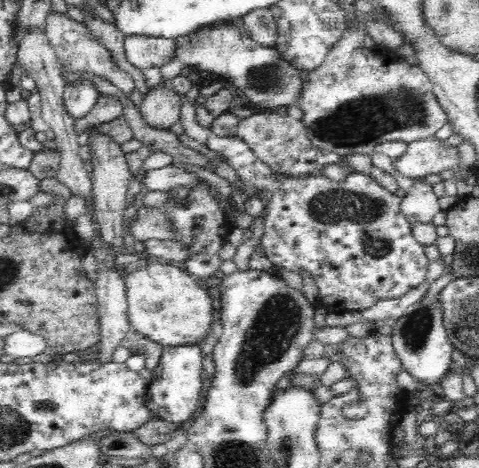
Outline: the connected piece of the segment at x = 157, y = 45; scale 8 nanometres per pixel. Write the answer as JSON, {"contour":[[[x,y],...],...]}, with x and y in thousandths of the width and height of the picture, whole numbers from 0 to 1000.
{"contour":[[[261,77],[259,103],[265,130],[292,150],[336,143],[363,120],[363,81]]]}

